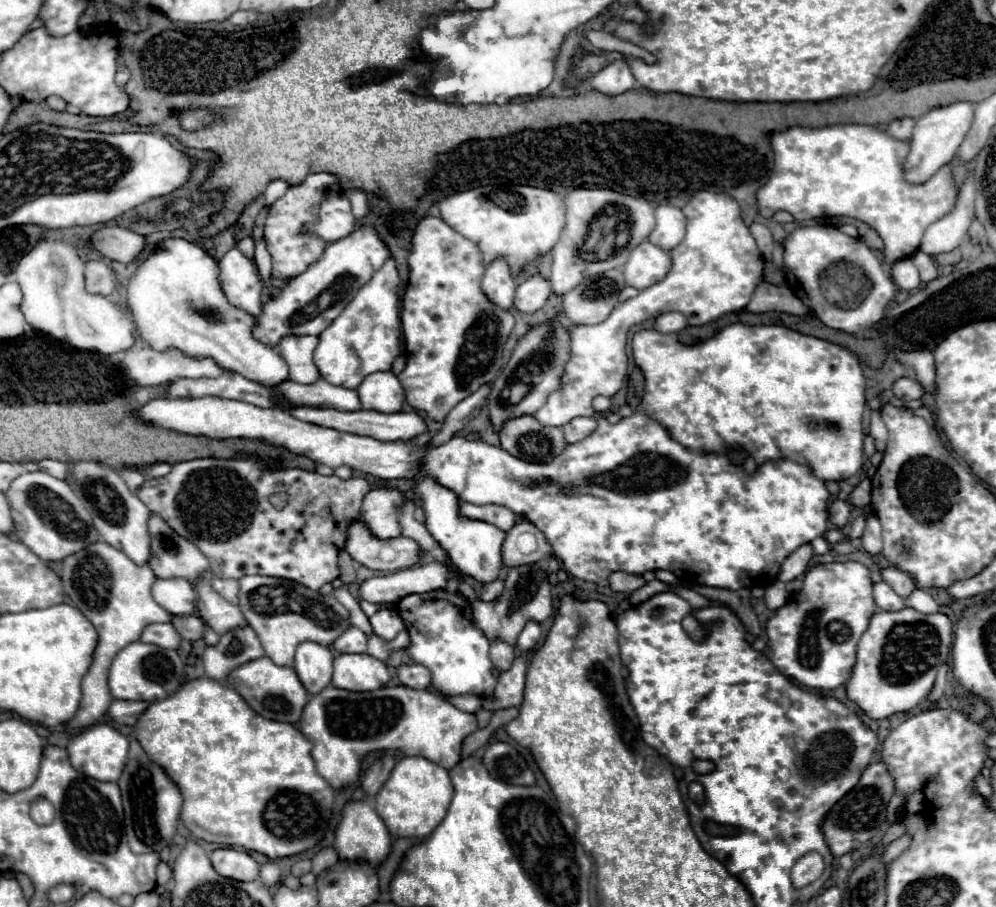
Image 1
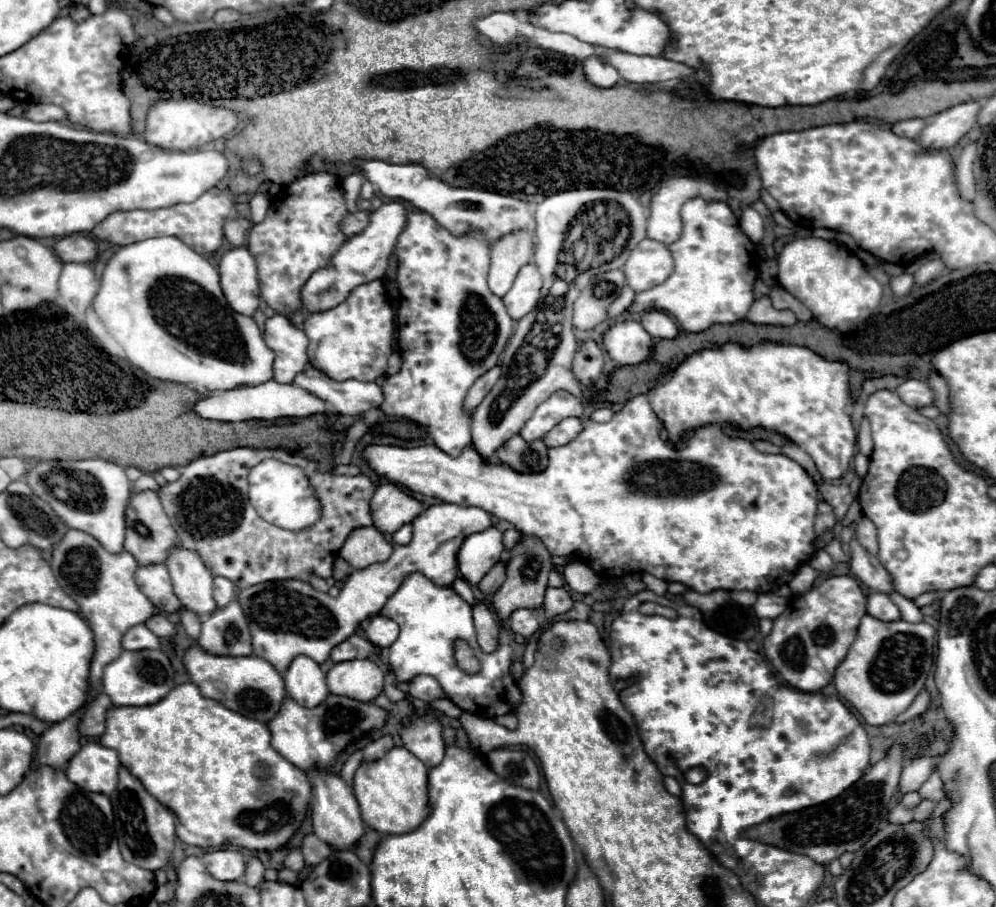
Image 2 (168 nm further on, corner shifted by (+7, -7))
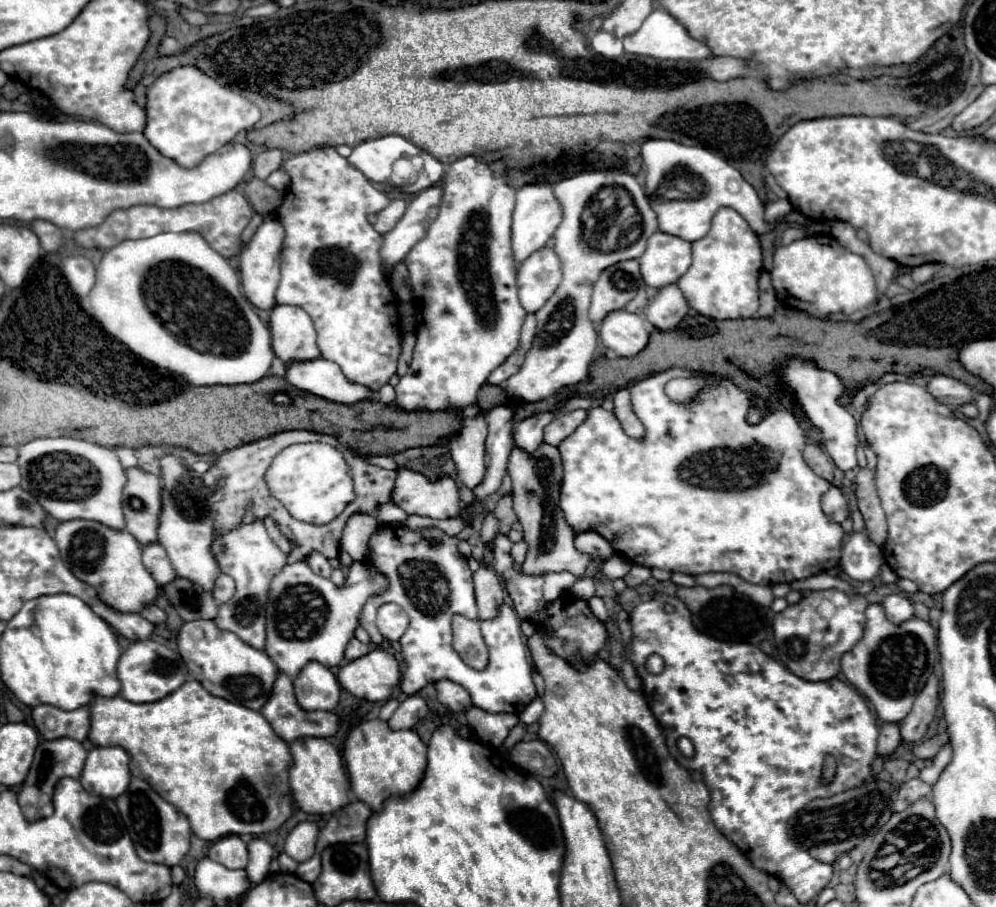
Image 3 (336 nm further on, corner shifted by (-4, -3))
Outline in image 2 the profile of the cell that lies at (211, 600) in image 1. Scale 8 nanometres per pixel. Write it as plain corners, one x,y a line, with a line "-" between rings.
175,545
165,559
165,567
169,569
175,595
185,609
195,611
201,617
209,617
217,609
217,603
211,595
213,573
209,573
197,553

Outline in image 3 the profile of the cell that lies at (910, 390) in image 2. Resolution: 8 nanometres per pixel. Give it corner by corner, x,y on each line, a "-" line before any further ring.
946,375
930,377
926,383
926,391
944,405
956,405
958,407
964,403
972,403
972,399
974,399
972,387
968,387
966,383
960,383
952,377
946,377

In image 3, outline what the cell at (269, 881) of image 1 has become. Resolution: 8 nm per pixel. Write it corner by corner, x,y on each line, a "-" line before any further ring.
252,839
248,843
248,851
250,851
250,861
248,861
246,873
248,873
250,883
258,885
270,873
270,861
272,861
274,851
272,851
270,843
264,841
264,839

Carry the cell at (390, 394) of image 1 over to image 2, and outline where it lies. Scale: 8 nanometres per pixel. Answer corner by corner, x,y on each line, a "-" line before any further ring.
311,365
293,379
293,385
325,401
333,413
347,417
357,417
383,403
383,393
377,383
363,383
353,379
339,383
325,377
325,373

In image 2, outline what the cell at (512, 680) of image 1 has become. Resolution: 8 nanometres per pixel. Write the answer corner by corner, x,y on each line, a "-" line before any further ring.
517,609
509,617
509,627
513,633
529,639
539,629
539,621
537,621
539,615
541,615
541,609

